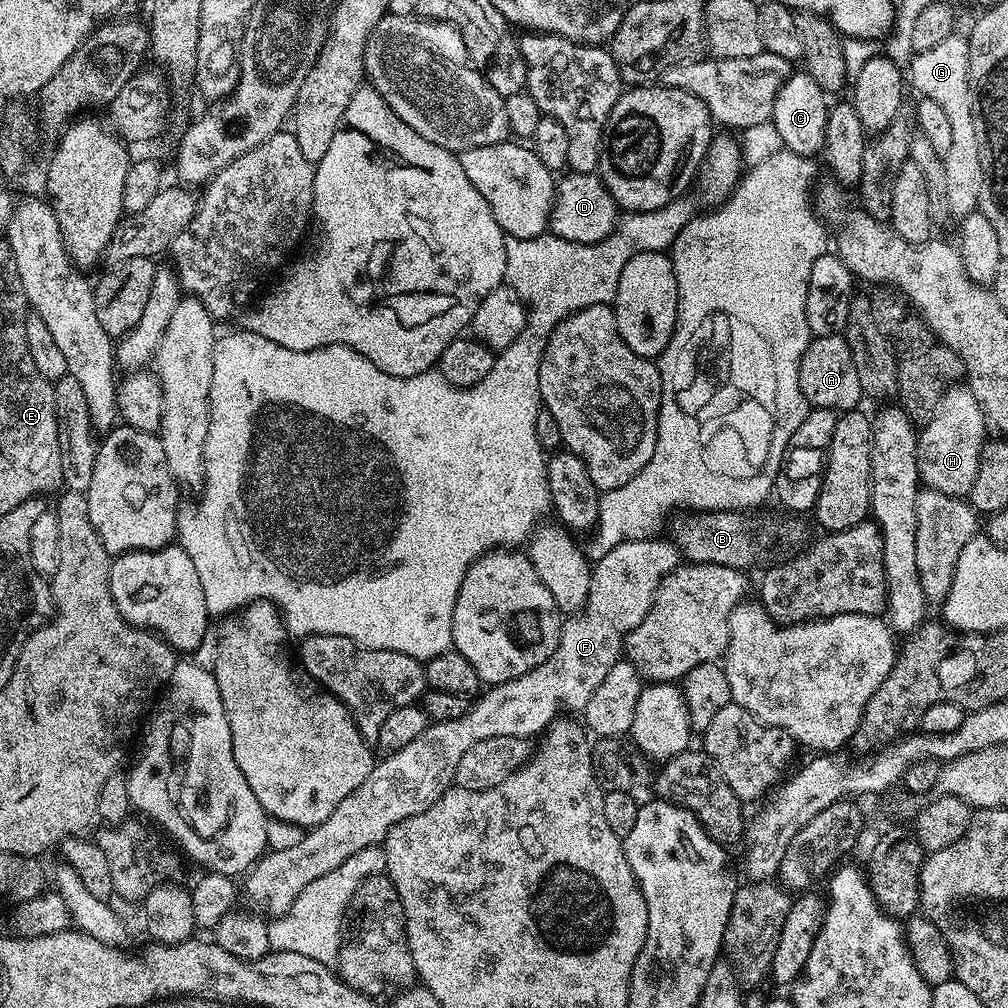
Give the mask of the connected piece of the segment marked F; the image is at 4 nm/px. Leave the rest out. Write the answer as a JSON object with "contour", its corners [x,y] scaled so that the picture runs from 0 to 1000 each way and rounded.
{"contour":[[[640,534],[638,536],[618,536],[613,542],[609,542],[609,546],[605,546],[605,550],[594,553],[587,560],[587,572],[585,573],[585,585],[583,586],[583,592],[579,598],[579,602],[575,604],[573,609],[567,609],[563,612],[557,618],[556,621],[556,636],[554,641],[550,645],[550,649],[546,649],[546,653],[542,657],[538,657],[530,665],[526,665],[522,669],[518,669],[514,673],[510,673],[506,677],[498,677],[497,679],[487,680],[479,688],[473,689],[471,691],[470,697],[472,699],[461,701],[460,707],[456,711],[450,712],[448,715],[435,715],[426,717],[424,722],[418,724],[415,728],[415,732],[411,732],[407,736],[403,736],[403,740],[394,742],[392,746],[386,746],[380,752],[382,754],[374,753],[370,757],[367,768],[359,780],[355,780],[355,784],[351,784],[343,792],[339,792],[339,796],[335,796],[335,800],[331,800],[331,808],[327,808],[327,812],[323,812],[323,815],[319,815],[315,819],[305,822],[301,826],[302,829],[299,831],[295,837],[286,837],[283,841],[278,841],[275,845],[270,845],[271,843],[263,844],[262,848],[246,862],[244,868],[240,873],[240,889],[246,892],[246,897],[250,901],[255,901],[258,905],[263,905],[266,911],[273,911],[282,908],[286,904],[288,898],[292,895],[292,891],[296,889],[308,877],[315,871],[322,869],[323,867],[330,865],[335,861],[335,859],[346,853],[351,847],[355,847],[359,843],[364,841],[372,842],[374,839],[380,838],[381,832],[385,829],[385,824],[391,819],[395,819],[395,815],[399,815],[403,812],[407,812],[411,808],[419,808],[419,804],[423,804],[431,796],[435,796],[435,792],[438,792],[438,788],[443,786],[445,782],[449,781],[450,775],[452,773],[452,761],[454,756],[458,752],[458,748],[462,748],[462,744],[466,744],[466,740],[470,740],[474,736],[479,734],[485,734],[486,732],[494,732],[495,730],[515,730],[517,732],[532,732],[539,727],[540,723],[548,717],[549,714],[553,713],[557,708],[575,708],[578,707],[581,696],[585,696],[585,688],[589,688],[589,685],[593,685],[593,681],[597,681],[597,673],[601,673],[601,669],[607,662],[611,659],[612,655],[616,654],[617,644],[621,639],[621,632],[628,627],[629,624],[636,619],[641,613],[641,609],[647,603],[647,598],[651,592],[651,586],[655,584],[655,578],[659,576],[660,573],[666,567],[670,567],[672,563],[675,563],[677,559],[677,553],[673,545],[671,545],[670,539],[667,539],[664,535],[653,536],[655,534]]]}

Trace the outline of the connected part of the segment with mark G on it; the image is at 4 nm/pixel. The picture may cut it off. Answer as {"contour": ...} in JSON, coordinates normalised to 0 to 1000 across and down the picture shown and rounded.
{"contour":[[[945,34],[935,38],[931,46],[927,46],[918,52],[910,52],[906,55],[904,63],[900,64],[899,75],[907,86],[913,90],[912,94],[919,99],[931,101],[935,110],[942,121],[942,141],[937,160],[937,196],[936,201],[940,202],[942,209],[948,216],[954,216],[960,210],[969,209],[972,189],[976,184],[976,170],[974,169],[974,157],[972,156],[973,136],[970,134],[970,116],[964,101],[964,82],[960,79],[960,66],[962,65],[962,46],[959,35]]]}

